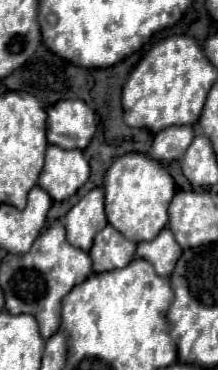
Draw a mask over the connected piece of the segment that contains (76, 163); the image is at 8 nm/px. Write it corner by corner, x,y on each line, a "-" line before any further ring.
48,146
46,164
40,172
38,184
50,192
52,200
62,202
76,194
90,176
88,160
82,150
64,150
60,146

